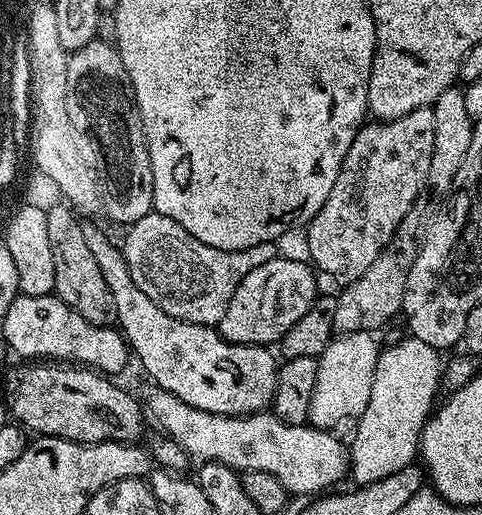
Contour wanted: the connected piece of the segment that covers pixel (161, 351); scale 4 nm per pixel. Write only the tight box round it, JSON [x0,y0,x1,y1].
[82,221,278,415]

